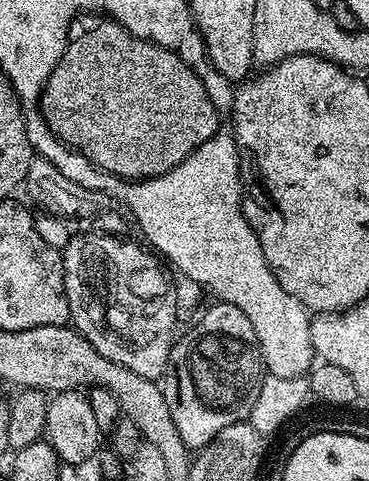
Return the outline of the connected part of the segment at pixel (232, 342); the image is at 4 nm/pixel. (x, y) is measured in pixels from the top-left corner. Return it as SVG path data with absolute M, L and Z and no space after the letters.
M216 300L211 304L215 305L207 305L187 330L192 329L172 344L167 372L161 381L173 427L179 440L192 451L209 444L225 427L244 420L265 378L253 323L229 303Z

